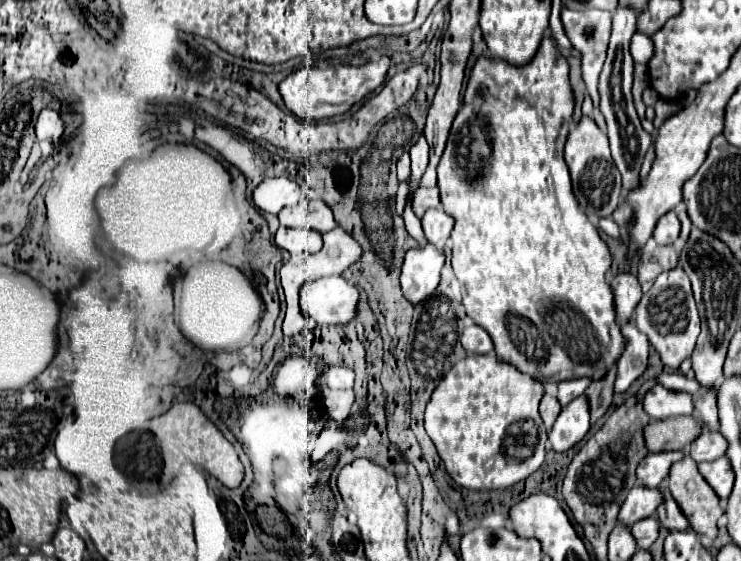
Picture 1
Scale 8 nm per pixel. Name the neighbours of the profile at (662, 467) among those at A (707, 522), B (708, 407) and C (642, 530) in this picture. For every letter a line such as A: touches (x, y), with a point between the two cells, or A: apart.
A: touches (673, 465)
B: apart
C: apart

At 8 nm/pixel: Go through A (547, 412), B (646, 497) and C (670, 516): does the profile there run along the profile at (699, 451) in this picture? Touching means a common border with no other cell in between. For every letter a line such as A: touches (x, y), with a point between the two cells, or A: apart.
A: apart
B: apart
C: apart

